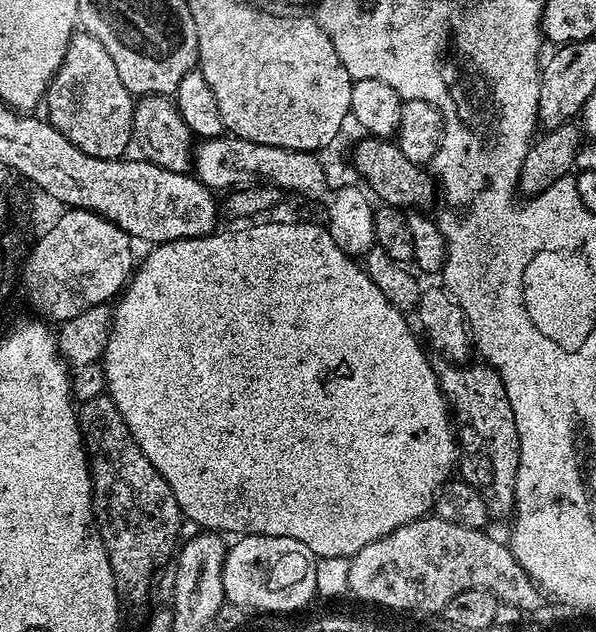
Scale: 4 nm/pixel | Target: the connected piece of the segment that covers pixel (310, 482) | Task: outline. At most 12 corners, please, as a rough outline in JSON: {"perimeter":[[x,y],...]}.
{"perimeter":[[325,225],[159,244],[105,395],[183,517],[349,558],[460,449]]}

